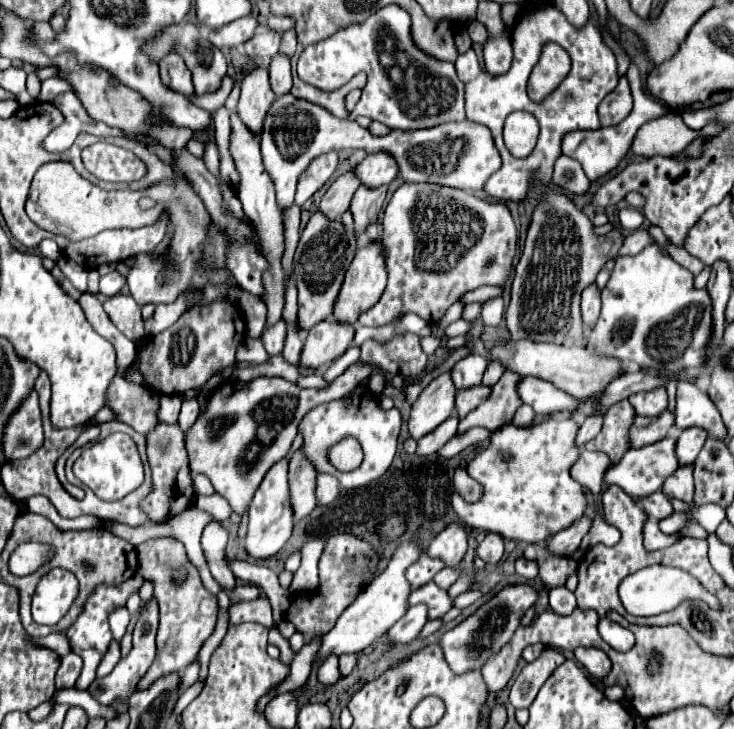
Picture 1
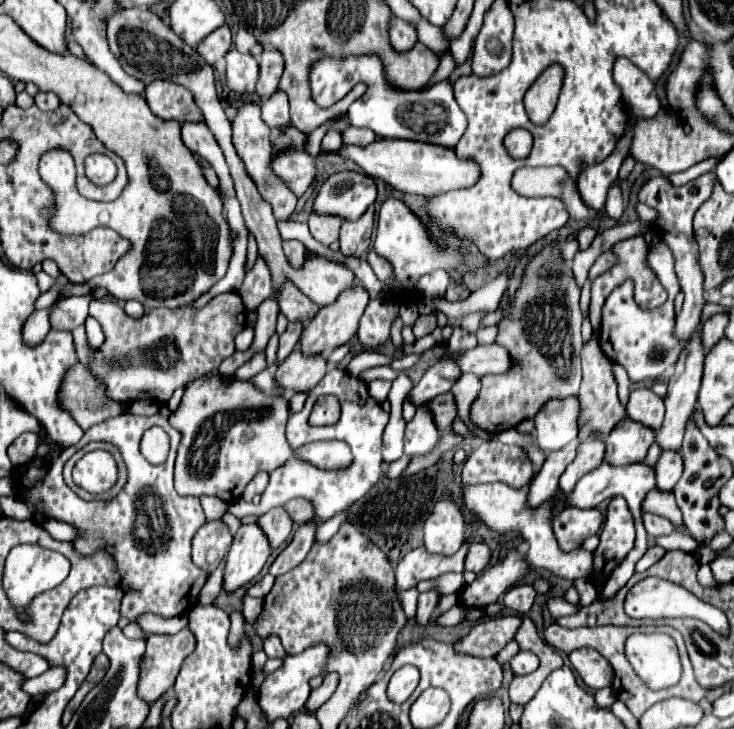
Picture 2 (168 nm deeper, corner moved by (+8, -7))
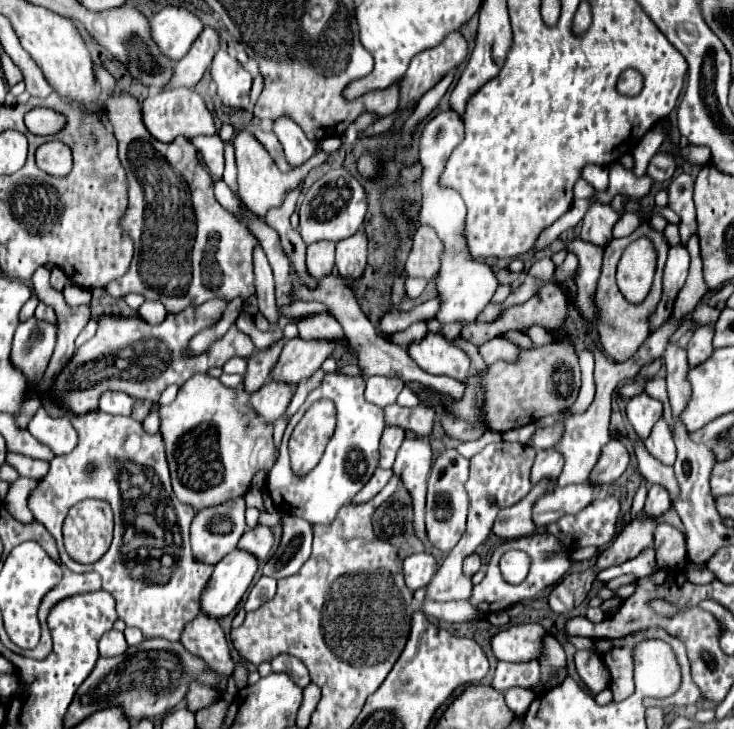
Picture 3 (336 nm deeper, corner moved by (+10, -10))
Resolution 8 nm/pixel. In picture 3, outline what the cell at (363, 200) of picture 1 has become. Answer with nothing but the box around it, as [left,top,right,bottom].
[336,229,366,281]

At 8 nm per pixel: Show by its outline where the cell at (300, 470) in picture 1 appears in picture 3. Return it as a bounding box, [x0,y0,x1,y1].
[238,525,274,561]

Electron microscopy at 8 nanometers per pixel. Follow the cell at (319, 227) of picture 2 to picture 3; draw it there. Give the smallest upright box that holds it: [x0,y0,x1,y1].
[306,241,334,279]

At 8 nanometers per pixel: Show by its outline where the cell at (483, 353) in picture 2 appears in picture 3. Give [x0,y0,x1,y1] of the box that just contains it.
[408,331,470,381]

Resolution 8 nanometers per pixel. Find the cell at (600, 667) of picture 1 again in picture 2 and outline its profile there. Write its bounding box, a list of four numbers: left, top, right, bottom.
[570,648,612,690]

